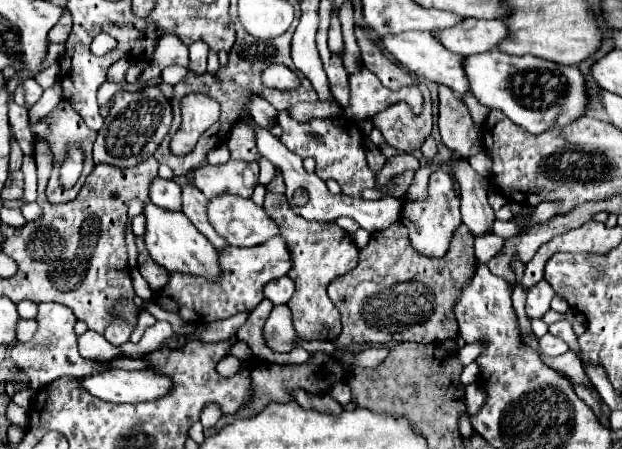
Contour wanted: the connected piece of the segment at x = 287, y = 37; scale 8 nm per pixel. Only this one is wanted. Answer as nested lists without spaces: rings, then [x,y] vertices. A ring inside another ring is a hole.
[[[235,20],[237,40],[235,40],[235,46],[233,46],[233,50],[231,50],[231,54],[229,54],[229,64],[227,64],[225,68],[221,68],[215,76],[211,76],[211,74],[195,76],[193,72],[189,72],[179,84],[175,84],[175,88],[173,88],[173,98],[171,98],[171,104],[173,104],[173,122],[171,122],[169,134],[163,138],[161,146],[159,146],[157,152],[153,154],[153,156],[157,158],[157,162],[159,162],[159,164],[167,164],[167,166],[175,172],[175,176],[183,176],[183,174],[191,172],[193,168],[197,168],[201,162],[205,162],[207,152],[209,152],[211,148],[225,144],[225,140],[227,140],[231,128],[241,120],[241,110],[245,110],[245,114],[249,114],[249,106],[247,106],[247,104],[249,104],[249,98],[251,98],[251,96],[261,96],[261,98],[265,98],[265,100],[267,100],[269,104],[273,104],[273,108],[277,108],[277,110],[287,110],[289,106],[293,106],[293,104],[297,104],[297,102],[317,102],[317,94],[315,94],[311,82],[309,82],[301,72],[297,72],[297,68],[295,68],[293,62],[291,62],[291,36],[293,36],[293,32],[295,32],[295,26],[297,26],[297,22],[293,22],[291,28],[289,28],[285,34],[277,36],[277,38],[271,38],[271,40],[257,40],[257,38],[253,38],[249,32],[243,32],[243,26],[239,24],[239,20]],[[271,62],[273,62],[273,64],[285,64],[287,68],[291,68],[293,72],[297,72],[297,76],[299,76],[299,80],[301,80],[299,88],[295,88],[295,90],[275,90],[275,88],[263,86],[263,82],[261,82],[261,72],[263,72],[267,66],[271,66]],[[187,92],[205,92],[205,94],[213,96],[213,98],[221,104],[221,118],[219,118],[219,122],[217,122],[213,128],[209,128],[209,130],[199,138],[197,146],[191,150],[189,156],[181,156],[181,158],[179,158],[179,156],[173,156],[173,154],[169,152],[169,140],[171,140],[171,136],[177,132],[177,128],[179,128],[179,124],[181,124],[179,102],[181,102],[181,98],[183,98]]]

